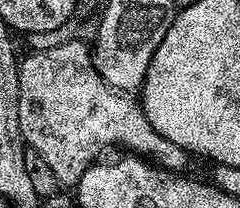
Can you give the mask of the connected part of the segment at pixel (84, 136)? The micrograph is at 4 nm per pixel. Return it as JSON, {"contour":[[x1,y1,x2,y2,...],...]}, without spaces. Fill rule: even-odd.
{"contour":[[62,41,59,45,50,45,43,53,30,53,18,63,20,75,20,135,27,146,34,149,48,167,52,169,62,187,77,186,80,175,103,156,105,149,119,145,119,150,137,155,160,169,169,169,171,173,181,174,191,154,176,143,164,139,152,123,148,123,146,110,133,96,110,88,100,74,94,70,94,59,89,44,82,41]]}

